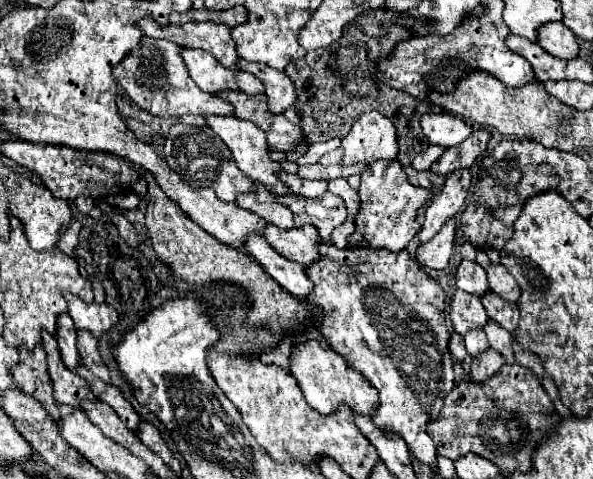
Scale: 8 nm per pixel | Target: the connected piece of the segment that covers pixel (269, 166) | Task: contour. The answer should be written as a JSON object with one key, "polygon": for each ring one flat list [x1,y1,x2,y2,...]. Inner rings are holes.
{"polygon":[[206,116,206,122,222,138,222,142,230,148,232,158,244,176,248,176,254,182,264,184,272,194,290,194,288,188,284,188,284,184,276,176,276,172,280,172,280,164,270,158,268,144,264,140,264,132,260,132,256,124,236,118,236,116]]}

